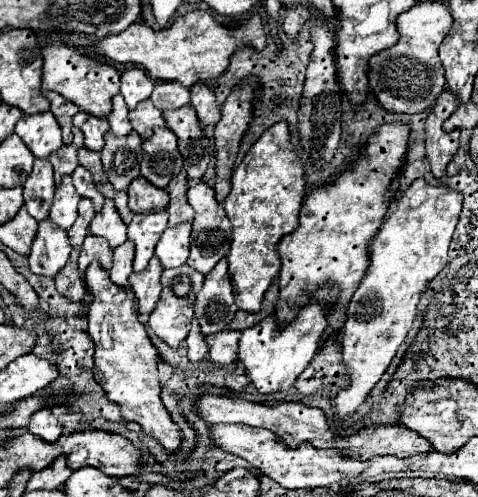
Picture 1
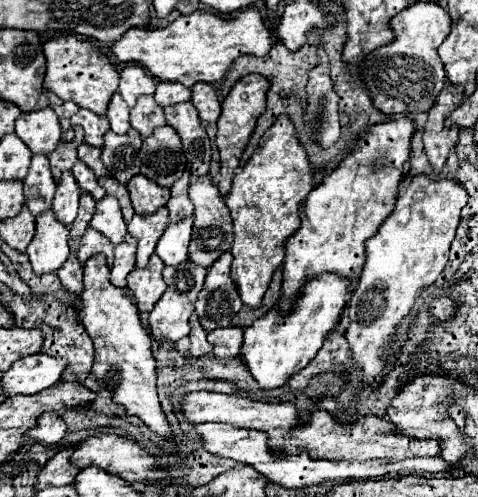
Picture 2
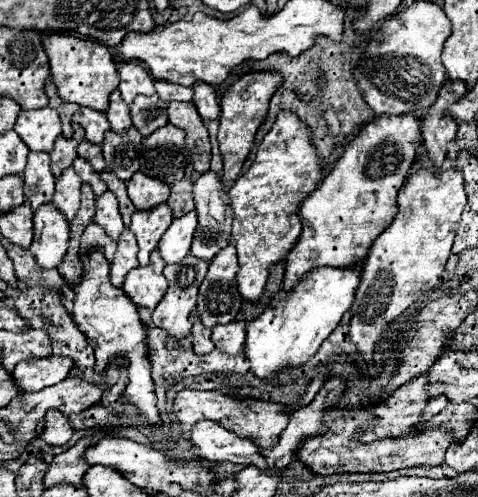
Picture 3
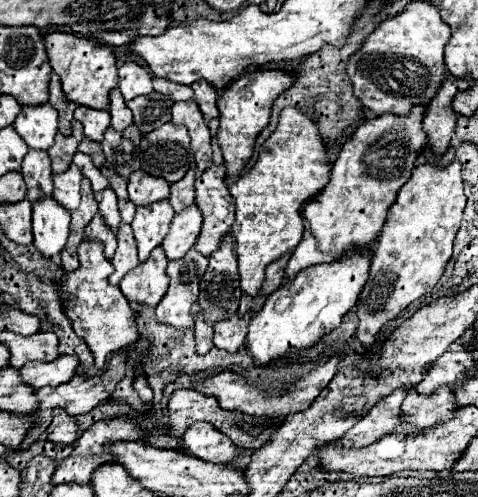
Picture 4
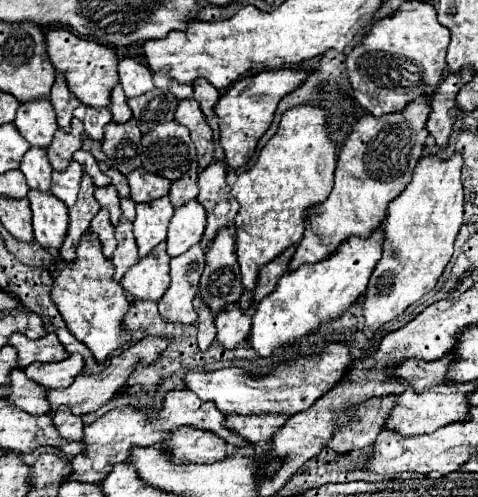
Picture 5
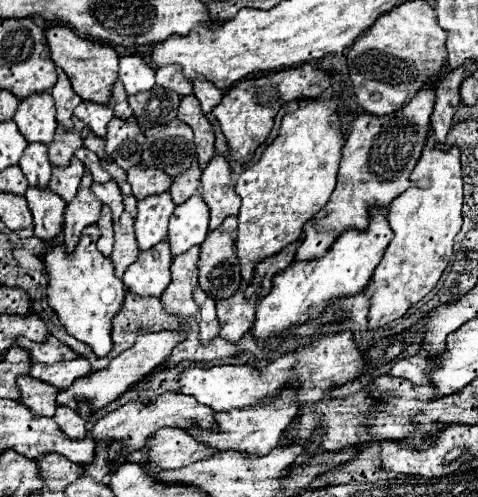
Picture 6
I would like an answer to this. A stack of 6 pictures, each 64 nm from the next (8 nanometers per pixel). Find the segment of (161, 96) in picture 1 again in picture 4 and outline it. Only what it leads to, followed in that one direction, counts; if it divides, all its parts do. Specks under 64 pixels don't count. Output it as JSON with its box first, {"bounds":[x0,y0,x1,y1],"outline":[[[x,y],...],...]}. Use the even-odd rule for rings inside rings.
{"bounds":[154,78,194,100],"outline":[[[154,78],[154,90],[172,98],[172,100],[190,100],[194,96],[192,88],[190,86],[184,86],[184,84],[176,84],[172,80],[166,80],[166,78]]]}

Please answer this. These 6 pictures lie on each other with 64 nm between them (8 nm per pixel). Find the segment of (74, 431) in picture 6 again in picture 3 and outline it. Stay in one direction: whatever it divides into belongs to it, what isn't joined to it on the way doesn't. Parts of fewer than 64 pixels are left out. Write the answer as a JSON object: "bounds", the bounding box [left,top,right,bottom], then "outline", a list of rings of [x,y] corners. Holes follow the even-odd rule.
{"bounds":[40,410,74,446],"outline":[[[48,410],[46,428],[40,432],[40,438],[46,444],[62,446],[62,444],[66,444],[72,438],[72,434],[74,434],[74,428],[68,422],[68,418],[62,412],[58,412],[58,410]]]}

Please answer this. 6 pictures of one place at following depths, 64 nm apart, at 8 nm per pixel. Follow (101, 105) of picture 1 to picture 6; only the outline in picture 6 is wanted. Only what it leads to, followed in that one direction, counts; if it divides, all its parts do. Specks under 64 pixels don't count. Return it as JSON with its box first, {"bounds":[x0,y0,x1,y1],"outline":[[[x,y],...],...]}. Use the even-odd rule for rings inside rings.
{"bounds":[46,26,118,104],"outline":[[[68,26],[48,28],[46,40],[50,46],[52,60],[56,62],[56,66],[60,66],[68,74],[74,92],[82,100],[96,102],[96,104],[108,104],[112,84],[118,80],[118,54],[116,54],[116,50],[110,48],[110,44],[80,38]]]}

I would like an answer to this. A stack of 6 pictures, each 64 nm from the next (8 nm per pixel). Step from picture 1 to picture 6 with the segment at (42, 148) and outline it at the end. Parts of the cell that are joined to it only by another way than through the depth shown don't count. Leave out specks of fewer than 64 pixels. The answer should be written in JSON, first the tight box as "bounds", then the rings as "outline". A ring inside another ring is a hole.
{"bounds":[14,92,56,144],"outline":[[[38,92],[20,100],[14,122],[18,124],[20,134],[28,142],[42,142],[50,144],[54,130],[56,130],[56,116],[54,116],[54,98],[50,92]]]}

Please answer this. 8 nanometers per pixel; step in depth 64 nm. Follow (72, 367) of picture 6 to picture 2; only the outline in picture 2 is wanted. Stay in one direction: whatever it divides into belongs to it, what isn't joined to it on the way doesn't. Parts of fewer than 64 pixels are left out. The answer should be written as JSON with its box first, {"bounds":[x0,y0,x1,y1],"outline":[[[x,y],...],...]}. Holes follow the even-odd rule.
{"bounds":[2,354,68,396],"outline":[[[32,354],[16,360],[2,378],[2,388],[8,396],[36,394],[60,382],[68,362],[64,358],[52,358],[46,354]]]}

